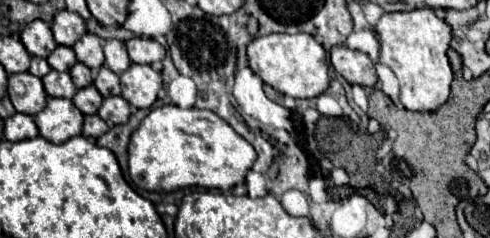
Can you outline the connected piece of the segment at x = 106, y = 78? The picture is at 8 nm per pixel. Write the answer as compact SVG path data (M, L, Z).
M103 66L95 78L95 88L99 90L99 94L103 98L107 96L113 96L113 94L121 94L121 82L119 82L119 76L115 72L111 72L107 66Z

